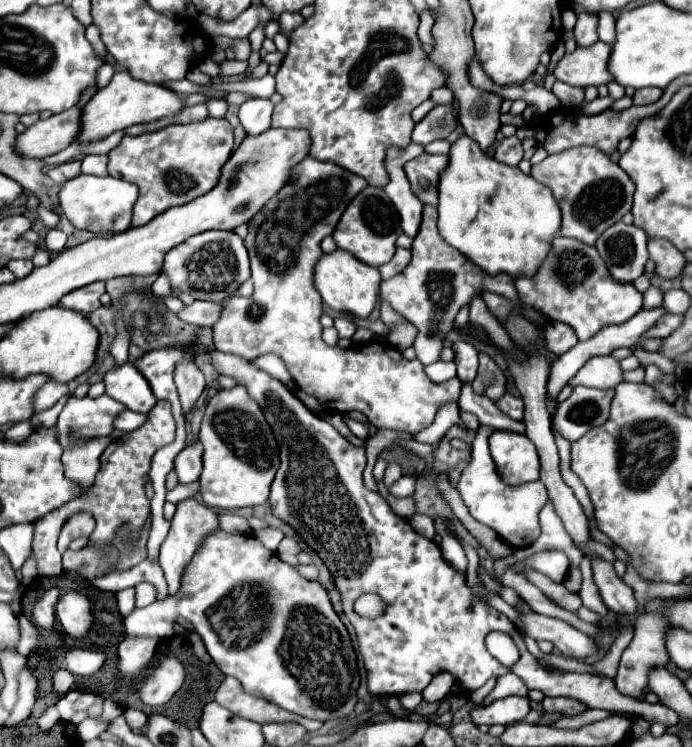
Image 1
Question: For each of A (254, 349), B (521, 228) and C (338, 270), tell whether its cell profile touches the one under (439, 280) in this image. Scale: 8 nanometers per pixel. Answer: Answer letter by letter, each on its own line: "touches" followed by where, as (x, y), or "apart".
A: touches (420, 361)
B: touches (464, 255)
C: touches (379, 289)

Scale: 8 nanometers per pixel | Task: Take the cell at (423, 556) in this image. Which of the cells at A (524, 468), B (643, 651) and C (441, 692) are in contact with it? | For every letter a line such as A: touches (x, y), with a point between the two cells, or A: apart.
A: apart
B: touches (623, 693)
C: touches (440, 674)

